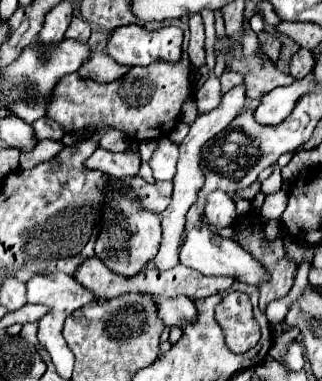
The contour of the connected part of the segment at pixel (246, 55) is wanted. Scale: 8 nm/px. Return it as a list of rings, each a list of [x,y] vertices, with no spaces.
[[[249,27],[243,31],[241,37],[241,59],[231,57],[231,67],[237,73],[243,75],[243,87],[245,95],[251,99],[263,97],[267,91],[273,91],[279,85],[293,83],[293,77],[287,77],[275,69],[271,59],[267,55],[259,55],[261,45],[257,39],[257,33]]]

